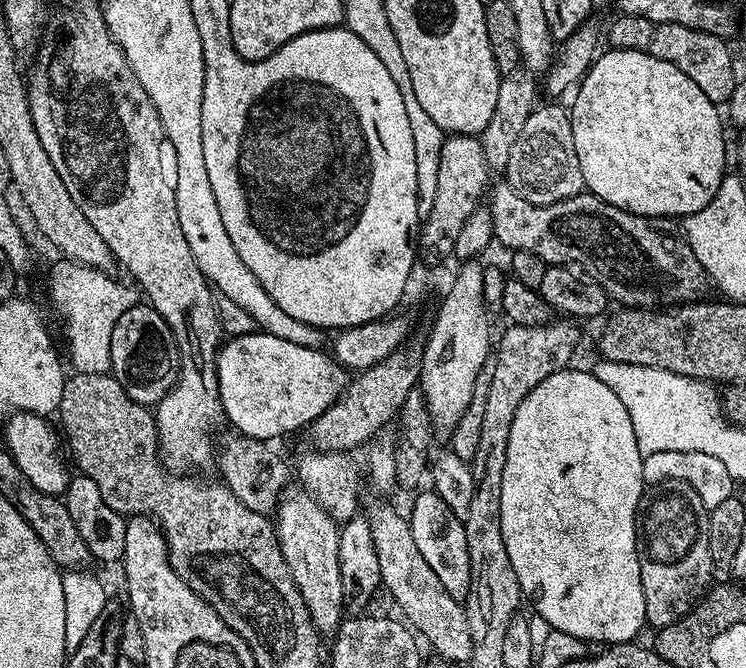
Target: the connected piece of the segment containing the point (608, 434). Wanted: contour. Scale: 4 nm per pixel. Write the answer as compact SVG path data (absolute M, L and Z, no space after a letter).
M565 370L550 374L518 406L514 414L514 422L510 426L508 445L506 446L506 462L502 466L502 494L500 495L500 525L502 526L502 542L506 542L506 554L510 554L510 566L514 566L514 574L520 583L520 591L525 597L532 599L535 615L546 618L553 629L572 634L585 642L597 640L600 646L627 644L635 638L638 630L645 626L646 598L642 594L640 581L640 554L638 551L638 533L636 530L636 514L641 500L646 495L646 485L642 466L644 457L638 450L638 442L634 438L634 426L630 422L630 414L626 414L626 406L618 399L618 394L605 386L591 371L572 372Z

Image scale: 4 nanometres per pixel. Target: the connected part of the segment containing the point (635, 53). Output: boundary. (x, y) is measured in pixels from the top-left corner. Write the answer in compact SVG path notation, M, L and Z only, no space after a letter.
M612 48L608 52L601 51L596 59L592 61L588 72L575 89L572 104L570 103L570 115L572 117L572 137L574 138L574 154L578 154L578 166L582 166L582 178L584 187L591 195L597 196L602 202L610 206L618 206L627 212L633 212L636 216L680 216L687 218L693 216L698 210L715 198L720 189L720 183L725 178L724 169L724 124L720 121L721 109L702 90L698 90L698 85L690 82L678 66L670 62L662 62L662 58L653 56L651 52L639 52L638 50L618 50Z

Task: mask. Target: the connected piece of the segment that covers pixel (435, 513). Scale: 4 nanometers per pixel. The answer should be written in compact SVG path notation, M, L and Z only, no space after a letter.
M434 490L423 492L421 491L419 493L421 496L413 502L412 516L410 515L414 542L422 558L426 558L430 570L438 574L438 582L446 586L446 594L450 594L450 598L463 602L468 599L472 581L470 550L466 550L466 530L463 519L455 516L450 506L446 506L446 502L442 502L442 498Z

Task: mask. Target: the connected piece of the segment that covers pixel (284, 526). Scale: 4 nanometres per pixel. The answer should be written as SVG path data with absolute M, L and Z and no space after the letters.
M309 496L294 498L279 507L276 520L277 536L284 561L299 592L306 602L308 613L316 631L335 633L342 619L345 594L342 590L340 563L338 562L339 527L326 514L316 500Z

